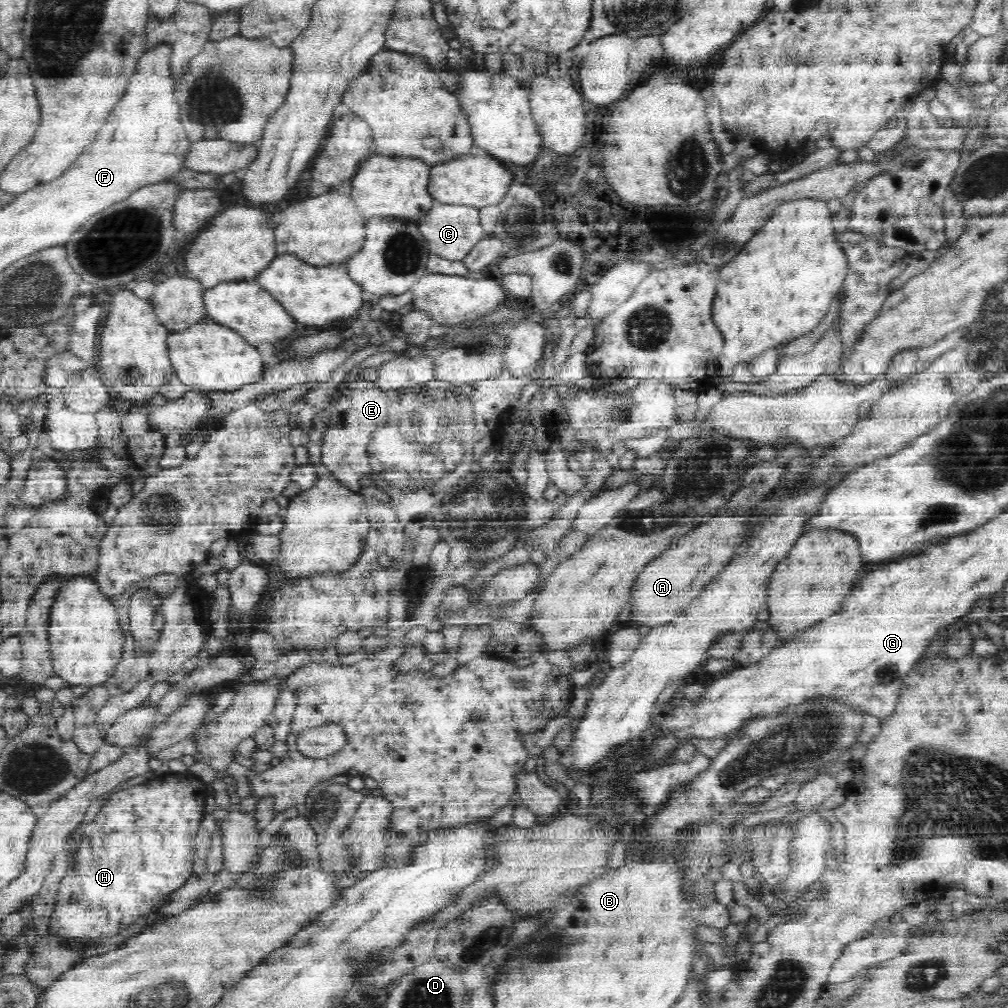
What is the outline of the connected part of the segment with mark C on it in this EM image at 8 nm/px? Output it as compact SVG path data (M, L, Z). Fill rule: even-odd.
M434 203L433 209L424 220L417 223L420 234L426 239L429 252L450 260L462 260L482 239L488 236L480 222L481 209L475 206Z

